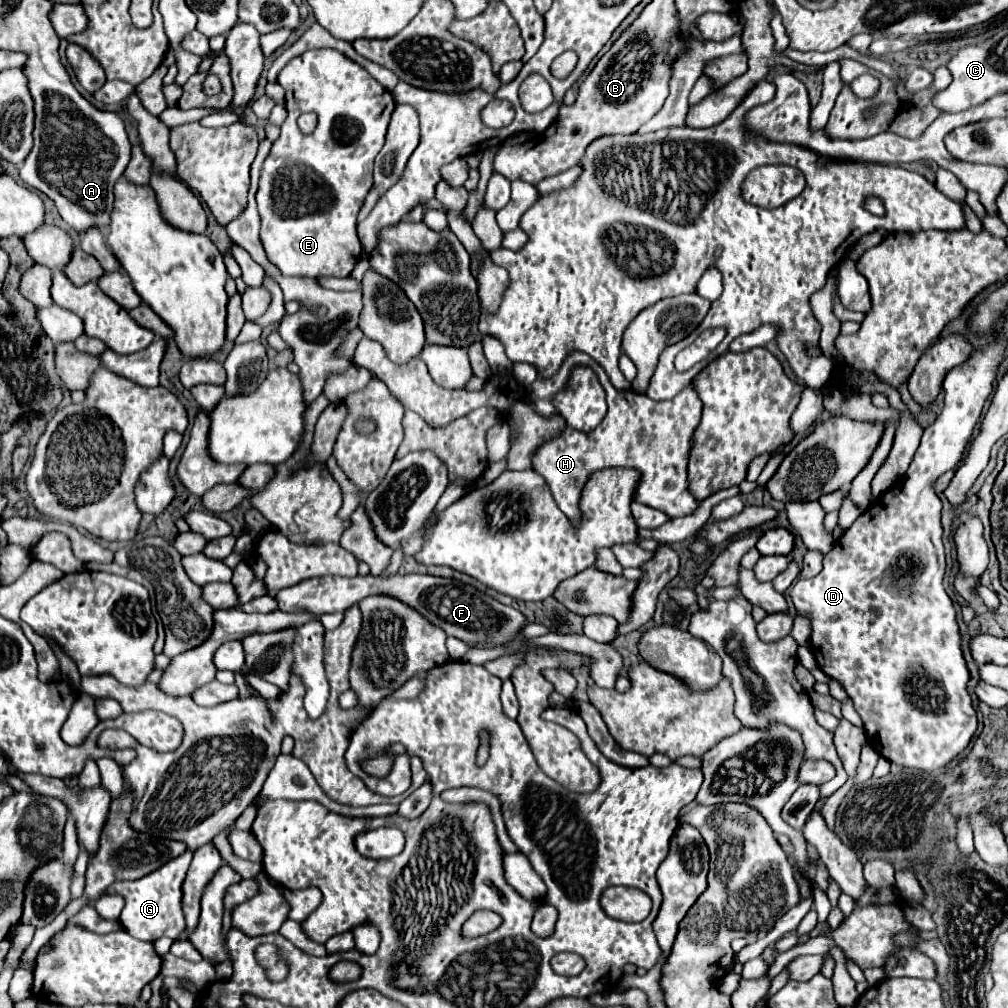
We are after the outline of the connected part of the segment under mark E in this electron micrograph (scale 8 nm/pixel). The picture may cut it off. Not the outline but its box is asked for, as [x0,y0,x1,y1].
[256,49,396,277]

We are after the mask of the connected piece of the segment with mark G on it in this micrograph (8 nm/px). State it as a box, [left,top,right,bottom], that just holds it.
[106,849,192,943]

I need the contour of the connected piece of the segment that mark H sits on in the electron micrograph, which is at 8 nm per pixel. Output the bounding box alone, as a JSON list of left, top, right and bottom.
[526,353,702,527]

